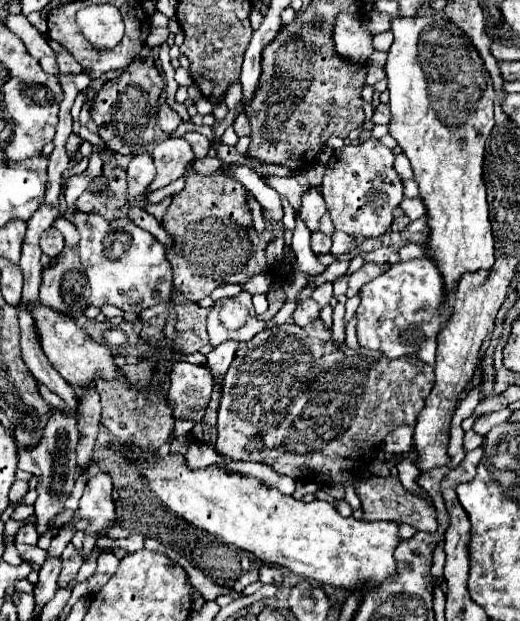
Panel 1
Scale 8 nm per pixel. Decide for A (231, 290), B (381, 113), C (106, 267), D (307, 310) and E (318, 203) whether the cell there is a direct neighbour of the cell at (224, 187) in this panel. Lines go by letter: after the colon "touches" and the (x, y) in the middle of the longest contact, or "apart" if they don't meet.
A: touches (225, 284)
B: apart
C: touches (170, 267)
D: apart
E: apart

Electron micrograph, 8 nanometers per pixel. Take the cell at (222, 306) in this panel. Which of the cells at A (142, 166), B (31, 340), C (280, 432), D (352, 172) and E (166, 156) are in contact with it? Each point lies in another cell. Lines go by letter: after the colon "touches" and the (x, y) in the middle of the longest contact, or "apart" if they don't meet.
A: apart
B: apart
C: touches (254, 335)
D: apart
E: apart

